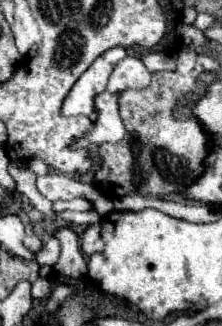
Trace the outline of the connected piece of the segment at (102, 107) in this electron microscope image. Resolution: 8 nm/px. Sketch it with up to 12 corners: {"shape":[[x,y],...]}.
{"shape":[[96,97],[94,129],[72,147],[118,143],[126,129],[118,99]]}

